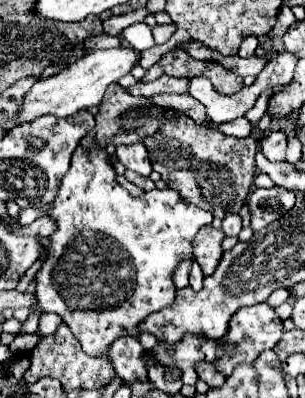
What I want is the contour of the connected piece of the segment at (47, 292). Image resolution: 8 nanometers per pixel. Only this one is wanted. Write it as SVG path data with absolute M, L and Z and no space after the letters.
M77 148L71 158L71 168L63 176L59 194L53 202L51 218L57 220L57 232L51 236L51 250L43 268L37 272L37 300L45 312L55 312L71 328L89 356L103 356L109 346L121 336L137 336L139 324L153 312L165 308L175 300L175 286L171 274L181 258L191 256L193 236L207 224L213 214L201 210L181 198L179 192L155 188L141 198L133 198L119 182L113 164L105 150Z

